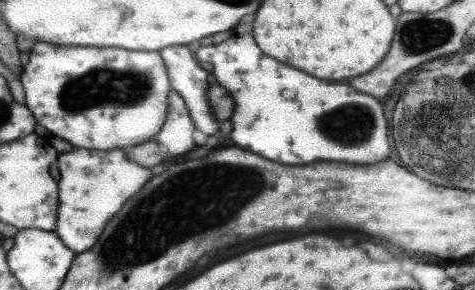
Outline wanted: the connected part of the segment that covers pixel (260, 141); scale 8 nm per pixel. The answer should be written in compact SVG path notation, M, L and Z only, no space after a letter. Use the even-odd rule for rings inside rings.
M241 24L235 34L225 41L222 41L218 45L201 46L196 50L196 58L203 65L213 66L213 74L219 82L221 87L227 89L229 94L235 101L235 110L230 118L233 123L231 131L231 138L237 146L243 146L243 150L251 150L253 154L263 154L263 158L275 158L275 162L281 162L281 164L291 164L291 166L297 166L297 164L309 164L309 162L319 162L319 160L329 160L329 162L347 162L347 164L377 164L381 160L387 160L389 158L389 138L387 138L387 132L389 132L388 120L385 120L383 116L383 108L379 104L377 98L373 96L367 96L367 94L347 86L347 84L327 84L319 78L313 78L297 68L289 68L287 64L281 64L279 60L275 58L269 58L265 56L259 46L255 44L255 38L253 38L253 28L251 24Z

